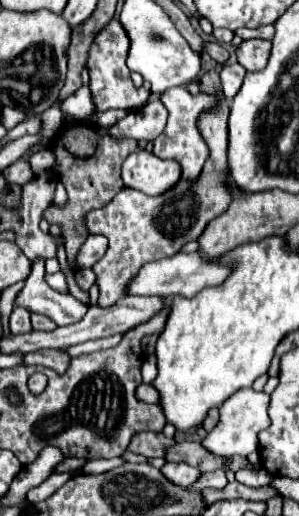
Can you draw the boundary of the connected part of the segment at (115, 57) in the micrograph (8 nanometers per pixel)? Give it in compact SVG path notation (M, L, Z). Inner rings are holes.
M112 18L94 38L94 42L90 46L88 64L86 64L88 74L90 74L90 92L92 92L96 112L106 112L112 108L136 110L136 108L144 106L144 102L148 100L150 92L144 88L134 88L134 84L130 80L130 70L126 66L128 50L130 50L130 38L128 38L126 30L122 28L122 24L116 18Z

